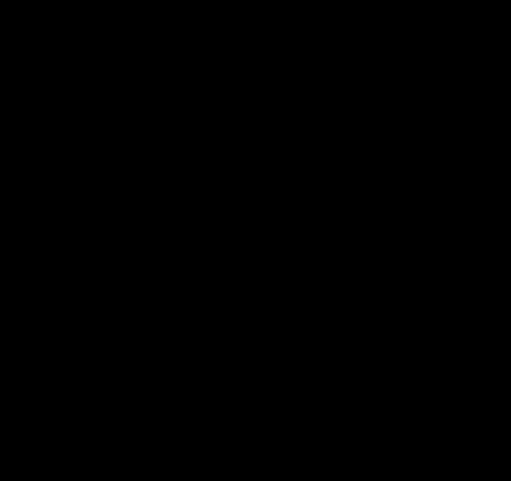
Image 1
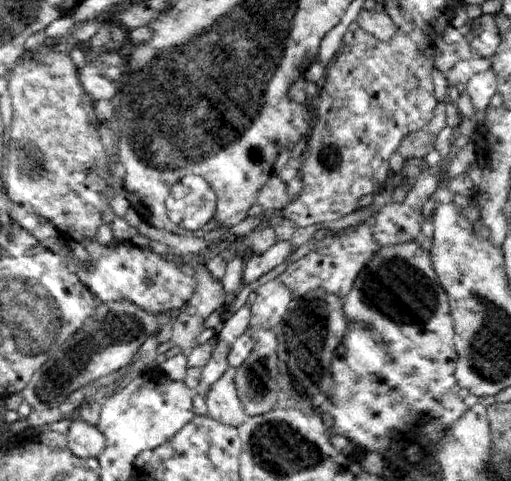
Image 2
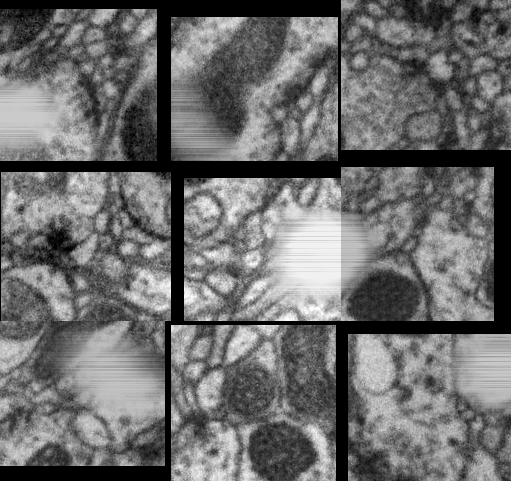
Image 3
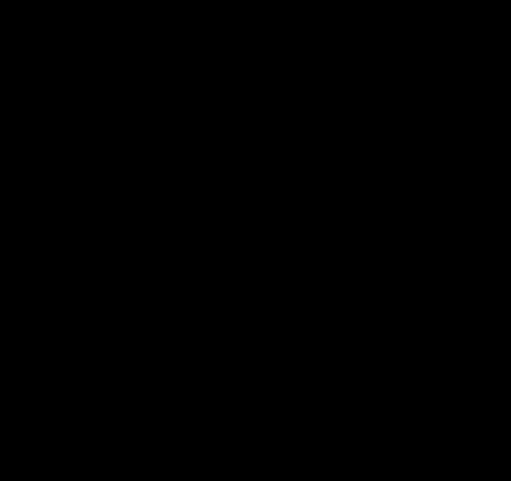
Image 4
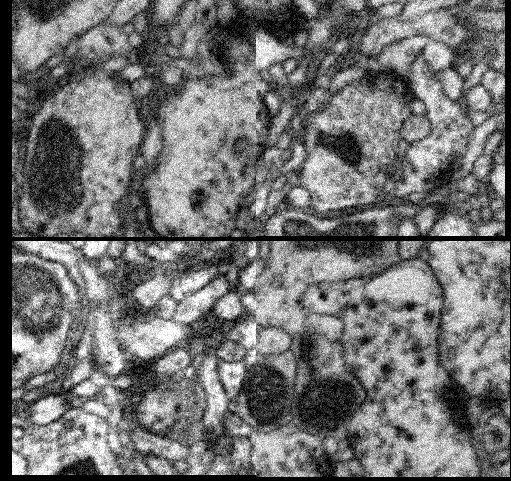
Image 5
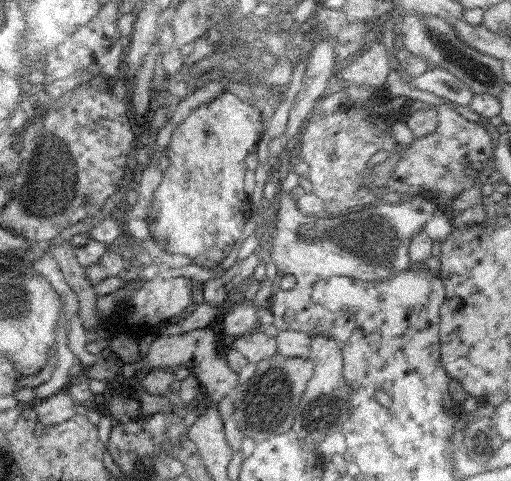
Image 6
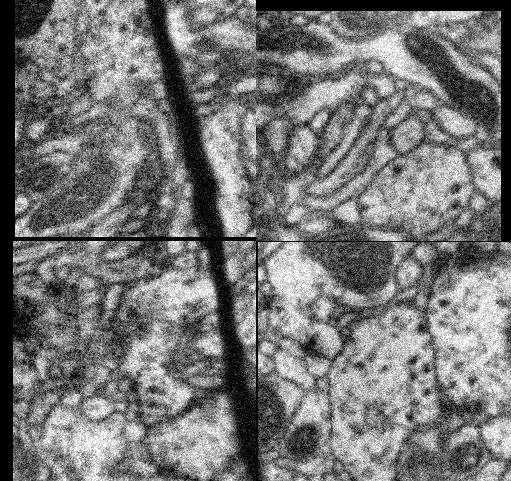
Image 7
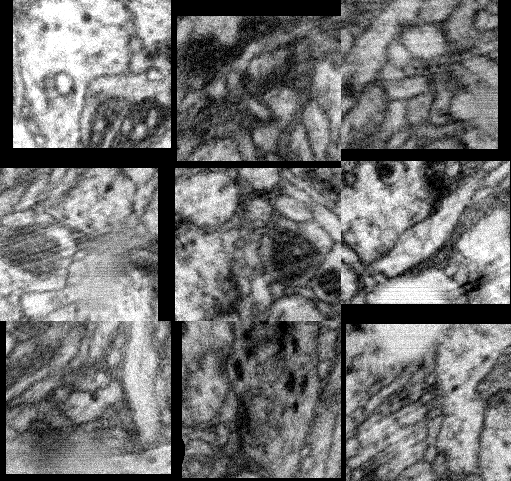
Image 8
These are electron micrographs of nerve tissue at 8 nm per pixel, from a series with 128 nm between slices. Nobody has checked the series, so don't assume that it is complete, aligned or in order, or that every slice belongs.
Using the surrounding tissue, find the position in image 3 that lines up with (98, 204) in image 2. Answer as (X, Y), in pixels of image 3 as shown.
(90, 206)

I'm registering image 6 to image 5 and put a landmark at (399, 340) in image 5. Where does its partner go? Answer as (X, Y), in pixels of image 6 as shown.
(401, 336)

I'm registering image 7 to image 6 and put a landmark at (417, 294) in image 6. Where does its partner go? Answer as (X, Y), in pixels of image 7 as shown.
(399, 310)

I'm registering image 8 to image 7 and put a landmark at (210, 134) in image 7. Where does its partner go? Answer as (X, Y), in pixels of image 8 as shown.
(223, 140)

